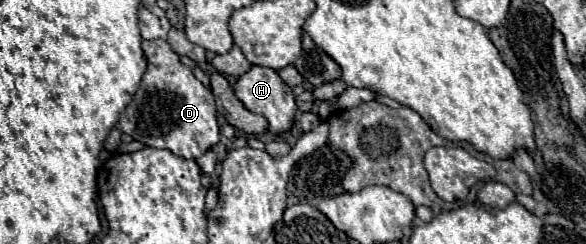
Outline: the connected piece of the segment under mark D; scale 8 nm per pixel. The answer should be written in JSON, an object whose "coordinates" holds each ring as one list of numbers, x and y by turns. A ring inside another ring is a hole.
{"coordinates":[[143,40,141,46,147,60,147,70,131,104,127,104,117,122,119,130,145,146,167,148,185,160,201,158,219,142,215,98,211,90,193,76,191,68,181,64,179,56,165,40]]}

